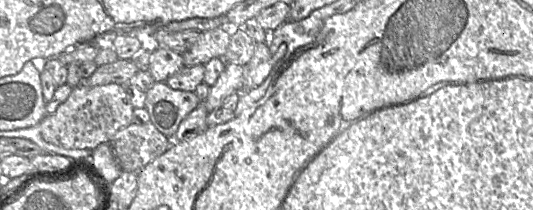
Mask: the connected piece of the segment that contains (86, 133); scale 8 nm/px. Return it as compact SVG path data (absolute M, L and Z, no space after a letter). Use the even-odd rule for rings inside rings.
M85 82L73 87L69 97L58 106L52 114L47 114L38 124L43 139L63 148L94 150L102 143L108 143L121 129L133 123L134 107L131 104L126 86L120 84L106 84L88 86Z

